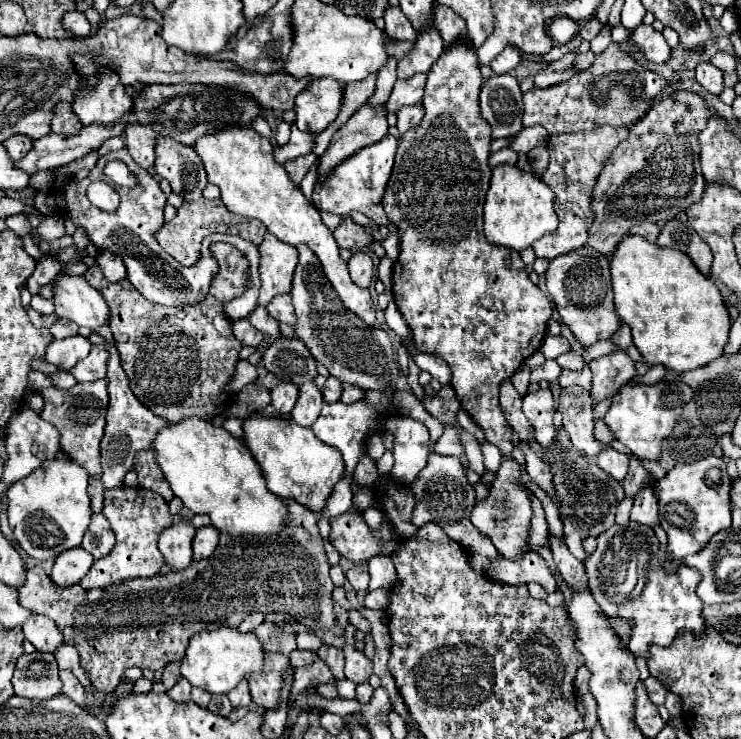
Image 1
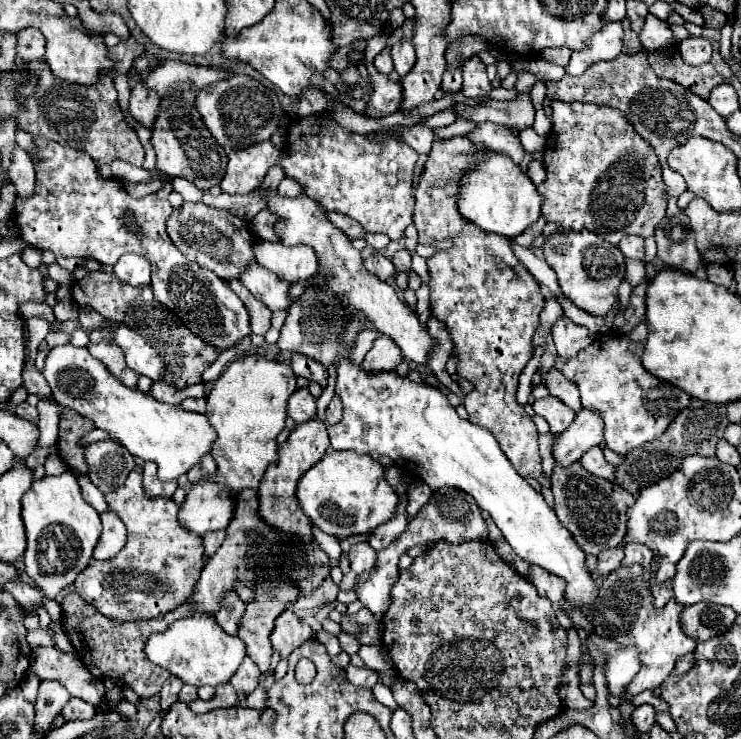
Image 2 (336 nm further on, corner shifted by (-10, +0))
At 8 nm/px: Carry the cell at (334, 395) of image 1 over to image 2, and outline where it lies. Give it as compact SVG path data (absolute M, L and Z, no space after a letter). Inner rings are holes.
M334 396L326 410L326 424L332 426L332 424L338 424L340 420L342 420L342 402L338 396Z

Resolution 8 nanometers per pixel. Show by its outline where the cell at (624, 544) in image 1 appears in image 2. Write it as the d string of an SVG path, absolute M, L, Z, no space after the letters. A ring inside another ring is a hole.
M640 564L614 570L602 584L602 590L594 606L594 626L596 632L604 638L614 638L622 646L636 646L640 652L640 670L626 686L628 696L636 696L644 690L654 690L662 680L672 672L676 660L684 654L694 652L696 640L688 638L680 628L682 606L670 600L662 610L654 608L654 598L648 588L642 588L642 570Z

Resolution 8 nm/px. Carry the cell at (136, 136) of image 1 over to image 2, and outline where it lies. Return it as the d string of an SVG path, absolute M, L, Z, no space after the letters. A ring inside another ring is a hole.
M138 82L132 88L132 94L130 94L130 114L140 124L144 124L146 128L152 128L152 124L156 120L156 114L158 114L158 104L160 104L158 94L154 94L154 90L150 90L148 86L142 86L142 82Z

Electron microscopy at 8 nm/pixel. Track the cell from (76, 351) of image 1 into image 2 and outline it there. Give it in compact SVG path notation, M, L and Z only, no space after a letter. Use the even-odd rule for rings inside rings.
M72 344L52 348L44 362L44 378L52 388L56 404L90 418L96 428L108 432L110 440L122 444L132 456L156 462L160 480L176 480L186 474L192 464L200 462L216 440L204 414L162 404L138 388L124 386L102 362L92 358L86 348L76 348Z

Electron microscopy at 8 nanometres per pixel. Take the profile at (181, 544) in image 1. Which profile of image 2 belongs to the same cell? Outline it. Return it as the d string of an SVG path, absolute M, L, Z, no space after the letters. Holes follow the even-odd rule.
M244 356L234 360L214 382L206 398L206 418L218 438L212 446L216 474L206 476L192 486L180 508L178 520L184 528L204 536L210 530L222 530L234 514L234 500L244 488L258 490L270 464L278 462L278 434L286 422L286 402L296 390L296 374L284 362Z

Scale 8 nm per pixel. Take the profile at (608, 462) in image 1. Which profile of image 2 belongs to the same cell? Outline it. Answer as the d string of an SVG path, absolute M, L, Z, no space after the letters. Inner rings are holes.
M598 446L590 448L578 462L580 462L582 468L588 470L590 474L594 474L594 476L598 476L598 478L614 480L614 470L616 470L616 468L606 462L606 458L604 458L604 454L602 454L602 450L600 450Z

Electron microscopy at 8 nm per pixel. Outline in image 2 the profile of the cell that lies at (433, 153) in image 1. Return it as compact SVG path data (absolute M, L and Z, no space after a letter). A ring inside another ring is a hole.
M454 136L448 140L436 140L432 152L428 156L426 168L416 186L416 208L414 208L414 224L418 228L420 244L434 244L438 240L452 240L454 248L440 250L432 258L428 258L428 274L430 274L430 310L432 316L446 324L452 334L456 356L458 356L458 374L474 384L474 390L464 396L464 406L468 412L468 420L492 430L506 458L514 464L514 470L520 476L532 476L542 484L542 496L552 506L550 482L542 476L542 458L538 452L538 432L532 418L526 410L516 402L518 376L532 358L532 334L538 328L538 314L544 308L544 296L540 294L540 286L532 278L532 274L524 268L524 264L514 256L510 248L510 240L498 234L486 234L466 222L456 210L456 192L464 172L470 168L470 162L478 160L478 152L470 146L466 136Z

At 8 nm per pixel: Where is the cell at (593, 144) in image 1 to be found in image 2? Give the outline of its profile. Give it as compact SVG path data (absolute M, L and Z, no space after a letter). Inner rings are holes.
M552 102L552 132L546 138L546 182L538 186L544 196L542 216L568 230L592 230L610 244L634 234L648 238L666 214L662 166L646 142L620 110L582 102Z

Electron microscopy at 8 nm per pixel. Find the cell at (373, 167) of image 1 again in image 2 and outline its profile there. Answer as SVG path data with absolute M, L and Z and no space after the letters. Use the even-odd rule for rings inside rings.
M344 82L336 84L336 90L338 98L326 94L328 104L324 112L300 120L302 134L288 134L286 150L276 164L284 170L286 178L296 180L304 188L304 194L316 200L326 212L336 210L360 222L366 232L382 232L390 240L400 240L412 222L412 172L418 154L400 138L390 138L388 130L386 140L374 142L368 134L356 134L338 126L332 110L336 104L348 108L354 96Z

